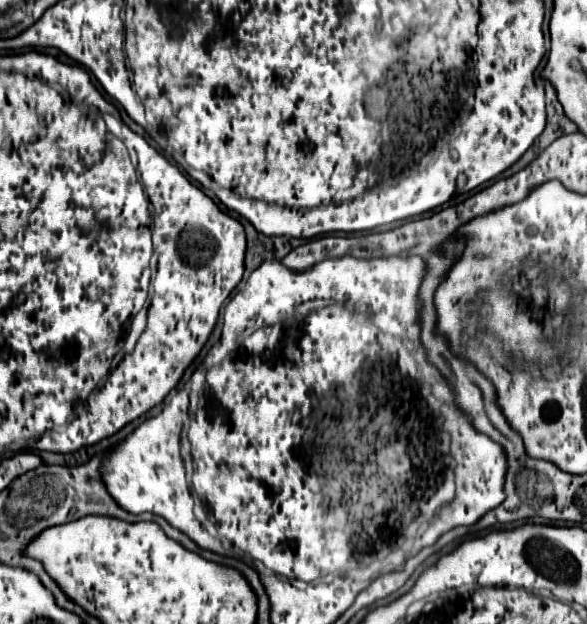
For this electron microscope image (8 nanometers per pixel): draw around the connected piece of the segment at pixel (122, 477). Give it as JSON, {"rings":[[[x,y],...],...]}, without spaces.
{"rings":[[[177,393],[173,395],[163,407],[163,411],[151,419],[147,419],[141,427],[135,429],[135,433],[131,433],[105,461],[101,467],[101,475],[103,481],[111,493],[111,497],[127,511],[131,513],[143,513],[143,511],[151,511],[155,515],[165,517],[173,527],[177,527],[179,531],[183,531],[185,535],[189,535],[199,547],[203,549],[211,549],[215,553],[219,553],[219,539],[211,537],[205,527],[195,519],[193,515],[193,495],[189,491],[189,481],[185,475],[185,467],[183,467],[183,457],[181,457],[181,431],[185,429],[185,425],[189,423],[189,403],[185,403],[185,395]]]}

